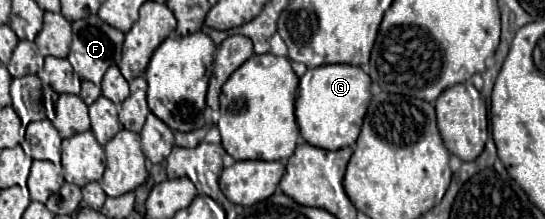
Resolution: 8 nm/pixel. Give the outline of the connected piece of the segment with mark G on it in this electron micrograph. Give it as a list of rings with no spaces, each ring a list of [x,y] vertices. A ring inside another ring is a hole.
[[[328,64],[308,70],[300,78],[296,96],[296,122],[302,138],[322,150],[354,146],[370,102],[370,76],[358,66]]]

